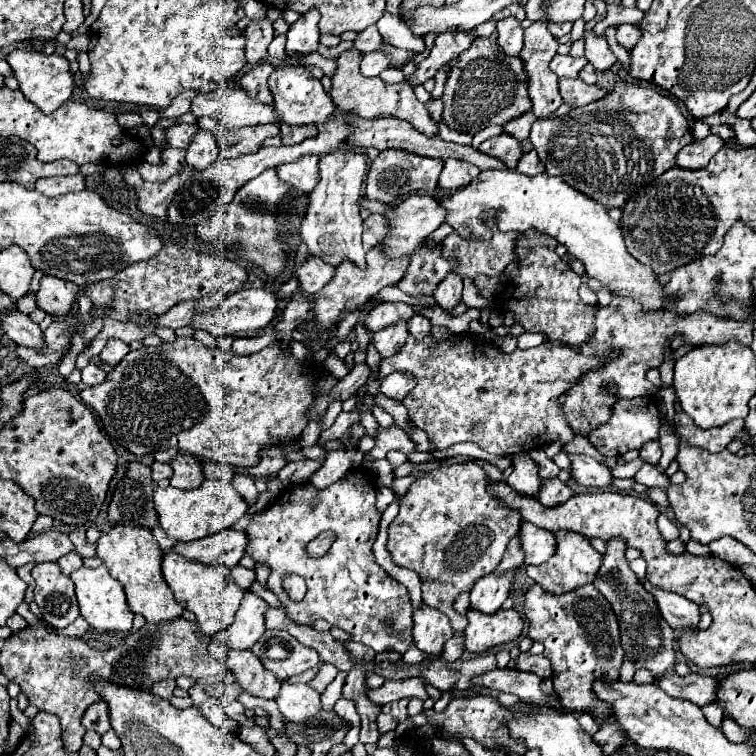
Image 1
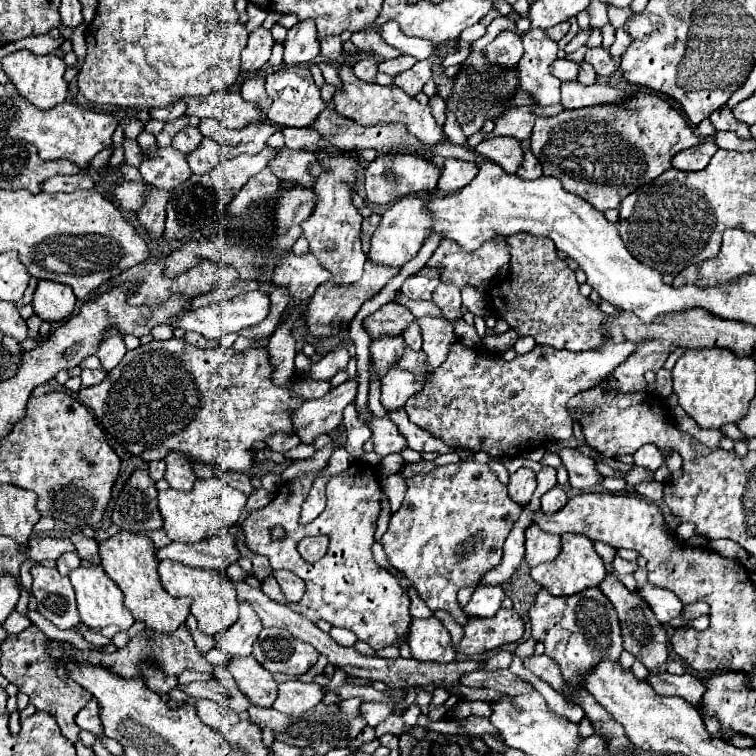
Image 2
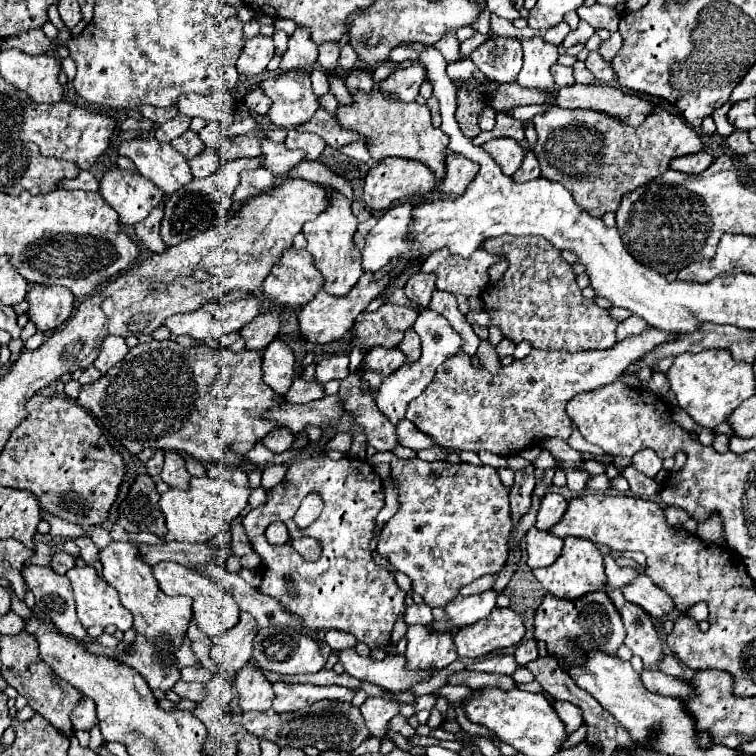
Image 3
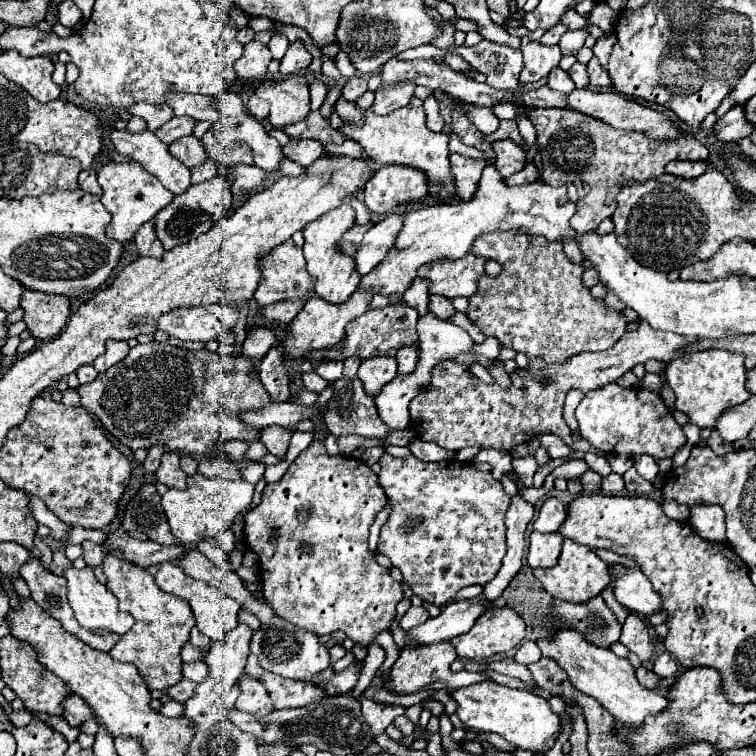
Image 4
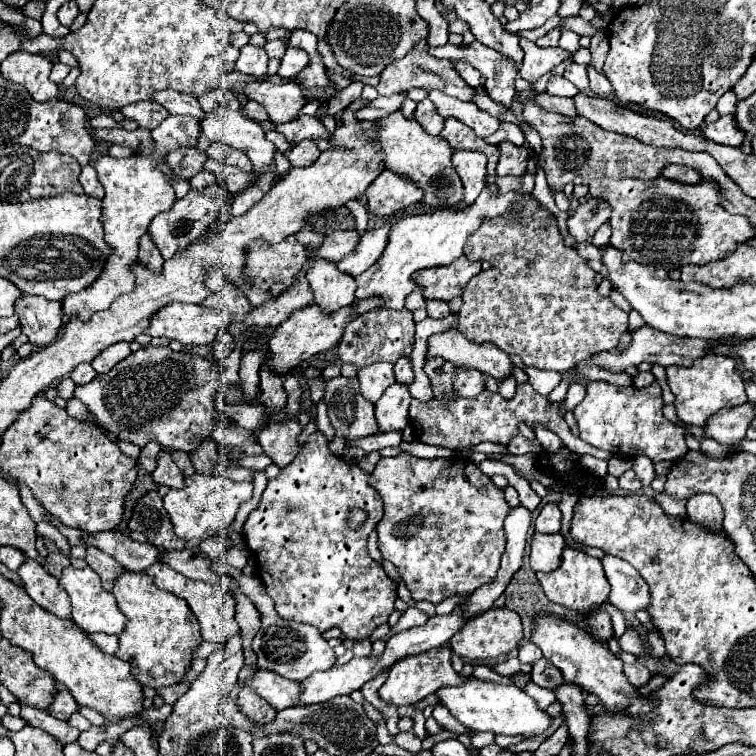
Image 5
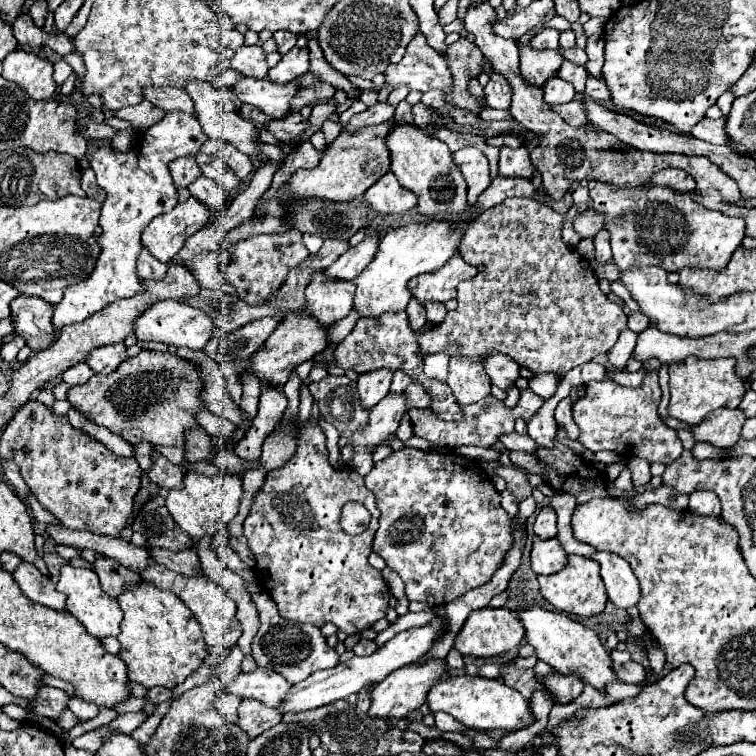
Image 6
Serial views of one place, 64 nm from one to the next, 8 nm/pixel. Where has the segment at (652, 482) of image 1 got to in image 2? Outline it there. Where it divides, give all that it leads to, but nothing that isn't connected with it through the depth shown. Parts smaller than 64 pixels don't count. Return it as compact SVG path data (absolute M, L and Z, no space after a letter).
M636 466L632 470L632 474L626 476L628 486L636 486L636 484L642 484L642 482L652 482L652 480L654 480L654 472L646 470L646 468L640 468L640 466Z

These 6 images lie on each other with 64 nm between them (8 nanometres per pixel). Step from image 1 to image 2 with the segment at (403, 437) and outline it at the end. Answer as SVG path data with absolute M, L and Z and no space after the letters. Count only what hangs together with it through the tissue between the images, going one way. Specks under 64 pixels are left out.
M384 416L384 418L372 418L370 422L370 430L372 430L372 440L374 440L374 452L378 456L386 456L390 452L402 452L408 448L406 438L398 432L396 424Z

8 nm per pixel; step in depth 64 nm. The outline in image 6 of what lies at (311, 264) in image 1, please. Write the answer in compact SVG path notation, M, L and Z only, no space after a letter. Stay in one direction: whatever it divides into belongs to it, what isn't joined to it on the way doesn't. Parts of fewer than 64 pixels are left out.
M298 230L284 232L284 236L256 236L240 240L240 244L236 244L236 250L232 250L232 264L222 268L222 272L224 278L236 288L238 296L246 304L256 306L262 304L272 292L276 292L284 284L288 272L304 262L308 254L310 252L302 242L302 232Z

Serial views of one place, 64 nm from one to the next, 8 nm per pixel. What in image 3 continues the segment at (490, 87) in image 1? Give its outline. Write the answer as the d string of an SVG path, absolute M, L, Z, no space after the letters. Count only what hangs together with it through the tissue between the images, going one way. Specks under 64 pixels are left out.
M470 78L464 82L464 86L458 88L458 108L456 108L456 120L460 124L460 130L464 132L464 136L468 138L474 138L476 134L481 132L478 125L478 118L480 118L480 112L484 108L490 106L490 96L486 96L482 92L482 86L484 84L494 84L492 80L484 78L484 80L478 80L478 78Z

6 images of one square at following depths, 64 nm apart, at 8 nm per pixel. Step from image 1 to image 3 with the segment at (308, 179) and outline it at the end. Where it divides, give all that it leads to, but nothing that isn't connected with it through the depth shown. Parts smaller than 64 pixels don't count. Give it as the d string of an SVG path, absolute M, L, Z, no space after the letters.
M264 138L262 156L264 156L264 168L274 172L278 180L286 180L288 172L304 160L304 152L288 150L284 144L276 144L268 138Z

